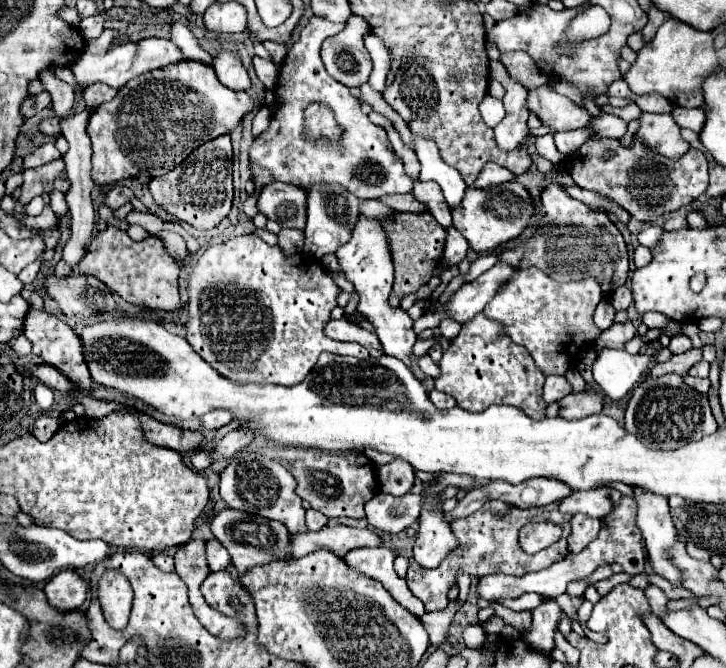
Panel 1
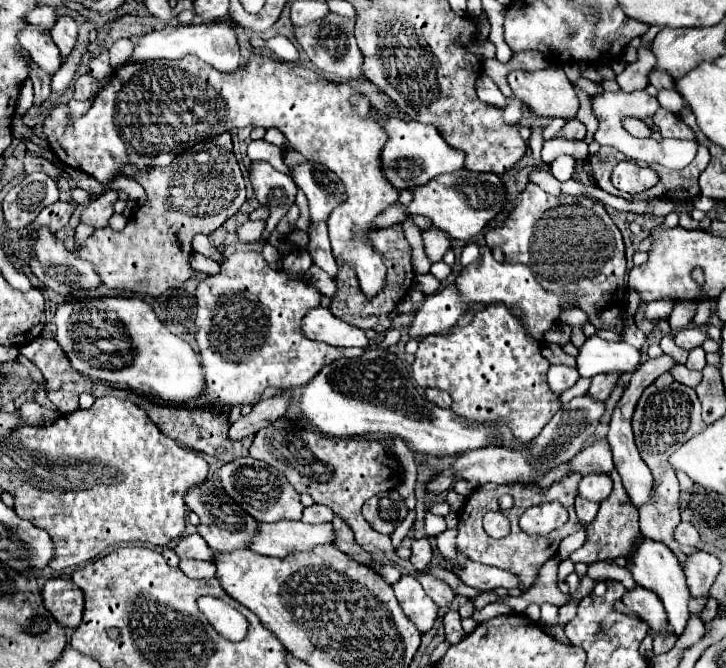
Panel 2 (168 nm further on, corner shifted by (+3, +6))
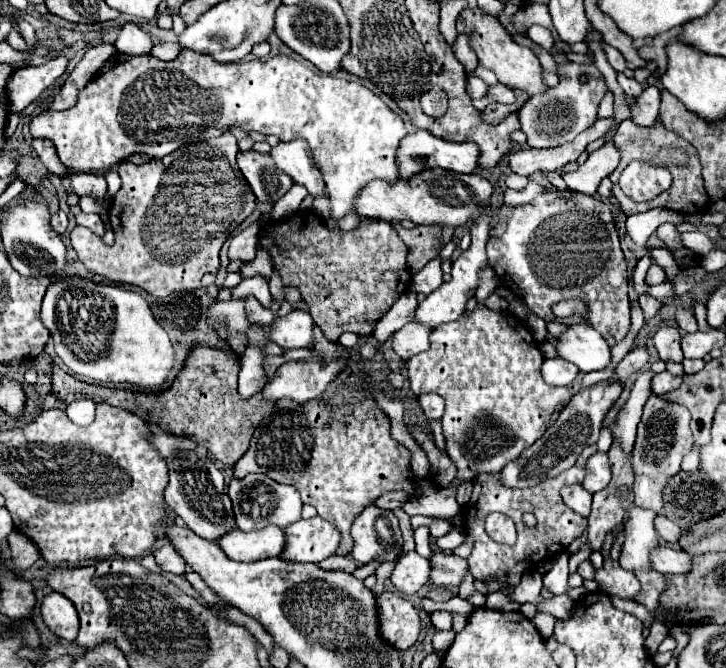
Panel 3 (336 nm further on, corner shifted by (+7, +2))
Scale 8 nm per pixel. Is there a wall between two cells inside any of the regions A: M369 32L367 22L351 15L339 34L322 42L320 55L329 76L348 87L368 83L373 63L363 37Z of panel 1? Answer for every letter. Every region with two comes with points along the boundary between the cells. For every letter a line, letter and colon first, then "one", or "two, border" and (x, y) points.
A: one

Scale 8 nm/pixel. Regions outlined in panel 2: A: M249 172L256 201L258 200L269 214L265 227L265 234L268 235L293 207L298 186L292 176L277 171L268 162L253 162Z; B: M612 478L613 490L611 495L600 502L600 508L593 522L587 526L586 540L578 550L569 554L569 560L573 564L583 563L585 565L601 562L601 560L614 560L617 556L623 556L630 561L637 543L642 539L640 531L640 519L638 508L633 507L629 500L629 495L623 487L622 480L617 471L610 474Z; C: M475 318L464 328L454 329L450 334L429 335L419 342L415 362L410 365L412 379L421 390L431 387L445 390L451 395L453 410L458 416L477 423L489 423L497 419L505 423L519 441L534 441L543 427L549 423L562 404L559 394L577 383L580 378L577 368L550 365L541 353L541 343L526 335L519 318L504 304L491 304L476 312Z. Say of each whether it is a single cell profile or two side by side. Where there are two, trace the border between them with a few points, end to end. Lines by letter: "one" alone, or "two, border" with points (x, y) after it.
A: one
B: one
C: two, border (550, 365), (545, 374), (546, 384), (558, 395)

